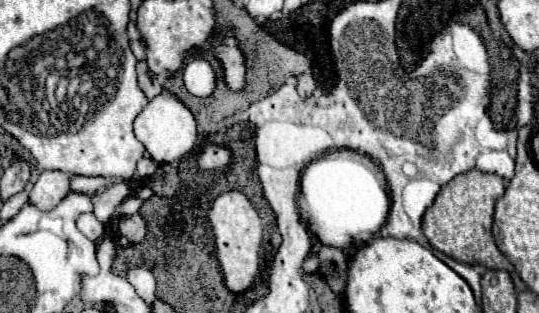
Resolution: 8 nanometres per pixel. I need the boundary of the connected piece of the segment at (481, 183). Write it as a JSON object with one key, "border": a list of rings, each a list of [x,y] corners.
{"border":[[[476,169],[456,175],[450,183],[446,183],[440,189],[434,203],[426,209],[422,217],[422,231],[436,251],[442,251],[444,255],[460,263],[482,265],[486,269],[502,269],[512,275],[516,287],[522,287],[522,281],[516,275],[512,263],[498,251],[492,237],[494,205],[502,195],[504,195],[504,181],[498,175],[480,173]]]}

